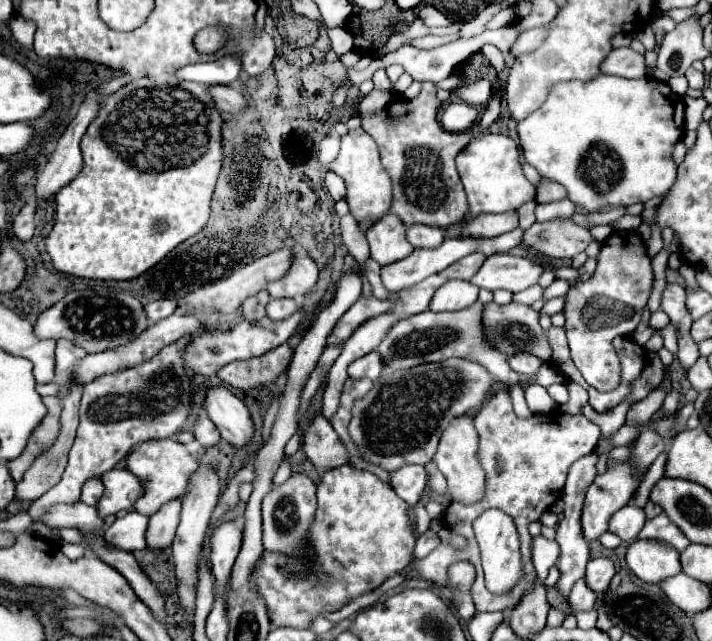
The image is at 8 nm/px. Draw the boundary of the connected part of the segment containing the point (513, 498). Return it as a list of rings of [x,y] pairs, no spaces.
[[[497,390],[483,402],[481,410],[477,412],[477,434],[479,434],[479,464],[485,470],[485,496],[477,504],[449,504],[443,514],[445,528],[449,528],[449,532],[453,534],[463,536],[467,540],[467,546],[463,550],[457,550],[449,542],[441,540],[439,546],[427,558],[415,560],[415,568],[423,578],[433,580],[439,586],[445,586],[447,566],[457,560],[469,560],[477,570],[477,578],[473,584],[475,608],[479,612],[493,612],[493,610],[507,612],[521,600],[523,592],[531,586],[531,580],[535,578],[535,568],[527,556],[527,548],[523,546],[521,548],[523,584],[505,594],[489,592],[485,586],[479,548],[473,536],[473,522],[485,510],[499,508],[515,520],[521,542],[531,542],[527,526],[531,522],[538,521],[542,514],[561,498],[569,466],[595,450],[599,440],[599,428],[591,424],[583,414],[577,416],[565,414],[565,420],[563,416],[553,418],[551,414],[533,414],[529,418],[519,418],[513,412],[509,392]]]

